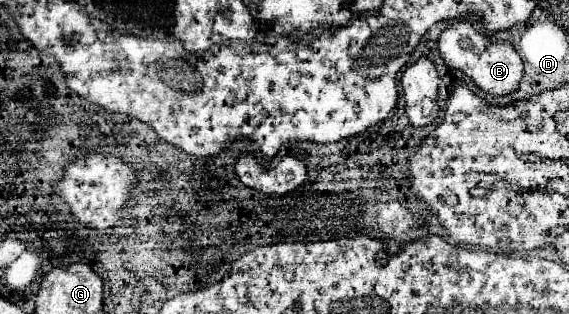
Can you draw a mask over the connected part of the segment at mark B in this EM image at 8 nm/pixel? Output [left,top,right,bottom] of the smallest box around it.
[438,20,524,96]

